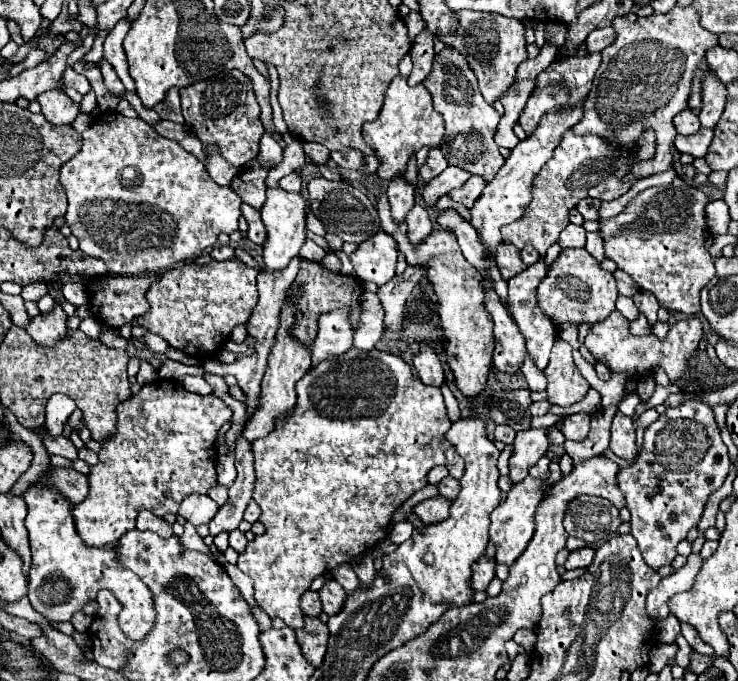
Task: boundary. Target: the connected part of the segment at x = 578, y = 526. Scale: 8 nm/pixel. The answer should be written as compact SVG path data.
M576 496L564 514L564 528L568 536L582 538L590 546L604 544L616 534L620 526L618 508L610 500L598 496Z

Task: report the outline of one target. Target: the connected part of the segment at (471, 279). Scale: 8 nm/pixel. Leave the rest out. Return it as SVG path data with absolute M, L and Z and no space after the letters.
M386 194L378 198L378 216L382 222L384 232L394 236L398 242L400 252L404 252L406 262L412 266L428 266L428 280L434 286L434 292L438 294L440 304L440 326L444 328L446 338L446 354L448 354L448 366L452 368L456 376L456 384L462 394L476 396L486 382L488 368L492 364L492 350L494 350L494 338L492 338L492 320L484 310L484 292L480 284L480 272L462 256L458 242L454 240L452 232L434 230L426 242L420 246L412 246L406 240L406 226L398 228L390 216L390 206L386 200Z

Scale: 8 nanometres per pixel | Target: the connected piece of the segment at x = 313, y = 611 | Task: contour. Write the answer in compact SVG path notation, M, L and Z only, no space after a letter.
M304 592L302 598L300 598L300 608L306 616L318 616L322 612L322 604L318 600L318 594L316 592Z

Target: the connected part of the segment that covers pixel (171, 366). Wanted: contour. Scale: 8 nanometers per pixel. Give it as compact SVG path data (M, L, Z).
M166 359L158 370L159 378L162 380L179 380L185 375L203 377L205 370L202 365L189 366L178 361Z

